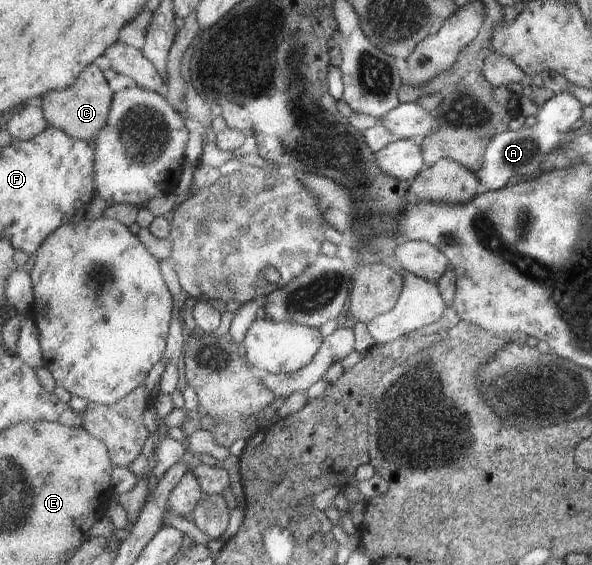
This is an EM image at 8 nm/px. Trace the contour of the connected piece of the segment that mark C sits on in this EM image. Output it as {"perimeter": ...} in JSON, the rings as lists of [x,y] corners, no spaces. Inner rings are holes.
{"perimeter":[[[92,63],[80,73],[72,87],[47,92],[41,98],[41,104],[50,127],[59,128],[76,139],[90,141],[90,138],[97,137],[100,131],[107,126],[115,93],[107,76],[96,64]]]}

